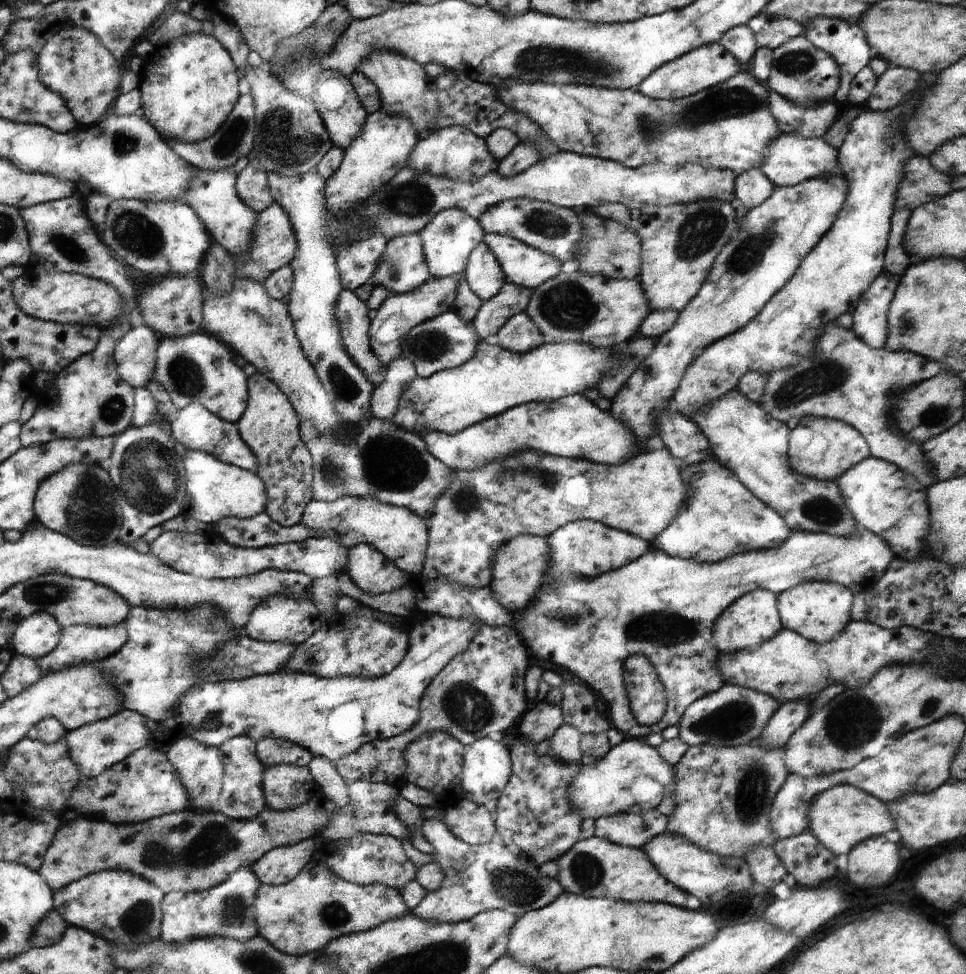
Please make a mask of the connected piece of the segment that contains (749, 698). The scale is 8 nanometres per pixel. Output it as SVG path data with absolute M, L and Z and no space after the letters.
M724 683L717 692L705 695L703 699L691 704L679 726L679 738L688 746L707 743L715 746L736 747L760 742L764 730L775 713L779 711L780 702L774 697L754 690Z

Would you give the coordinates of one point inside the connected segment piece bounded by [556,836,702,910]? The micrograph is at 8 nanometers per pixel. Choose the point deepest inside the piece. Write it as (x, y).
(595, 867)

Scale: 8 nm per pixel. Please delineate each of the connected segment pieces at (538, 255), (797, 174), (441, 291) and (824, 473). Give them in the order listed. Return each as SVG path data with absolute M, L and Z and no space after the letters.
M488 233L483 243L498 258L507 283L535 290L561 272L562 262L554 255L523 244L514 237Z
M781 132L781 136L769 147L768 156L759 170L774 182L774 186L792 187L834 173L839 164L838 155L839 152L827 144L822 137L800 137Z
M458 277L431 278L416 291L409 291L405 294L390 294L387 300L378 308L378 311L371 314L371 348L384 366L388 366L392 363L392 360L400 358L400 344L403 344L404 336L407 336L412 328L439 316L446 309L452 308L451 301L455 299L459 288L458 279Z
M804 416L798 426L790 431L788 455L796 474L804 478L835 482L844 472L871 457L871 452L866 438L851 425L833 419Z

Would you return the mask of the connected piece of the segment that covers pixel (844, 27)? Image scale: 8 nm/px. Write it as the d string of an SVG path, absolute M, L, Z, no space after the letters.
M815 17L808 21L802 21L799 26L802 26L802 29L805 31L803 36L815 48L827 53L839 65L842 83L840 84L839 92L836 92L834 98L840 108L847 107L852 80L854 80L856 74L862 68L865 68L873 58L872 49L867 44L864 32L857 25L849 24L846 19L838 19L837 17Z

